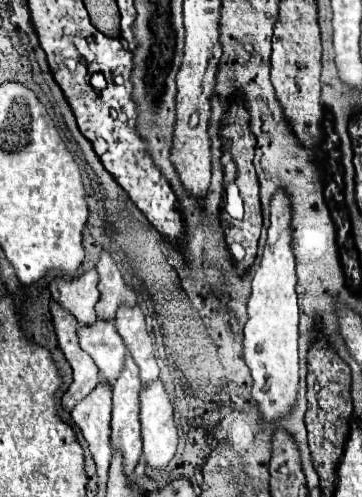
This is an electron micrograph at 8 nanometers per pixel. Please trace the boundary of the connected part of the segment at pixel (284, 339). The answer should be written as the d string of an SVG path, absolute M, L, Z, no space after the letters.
M285 188L271 198L271 224L261 264L253 276L253 290L247 304L249 320L245 324L245 360L253 376L251 398L257 402L265 420L285 416L297 398L299 356L297 356L297 322L299 306L295 294L295 256L291 248L291 210L293 202Z

